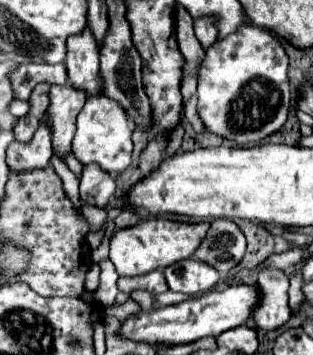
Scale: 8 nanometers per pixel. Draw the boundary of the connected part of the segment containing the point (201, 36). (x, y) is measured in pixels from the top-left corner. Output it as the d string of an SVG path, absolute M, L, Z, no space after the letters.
M203 16L194 19L194 31L196 31L197 39L201 42L203 48L209 48L215 44L217 40L217 30L215 24L209 16Z

